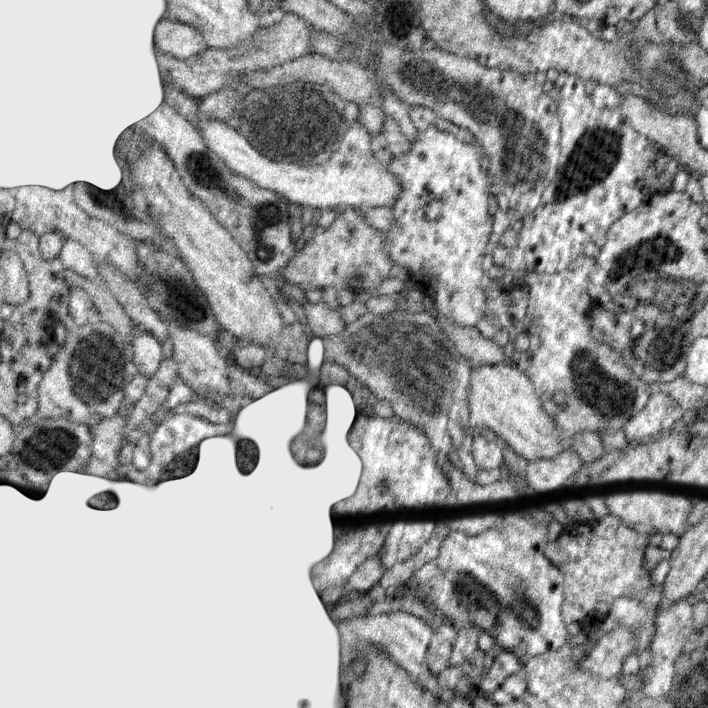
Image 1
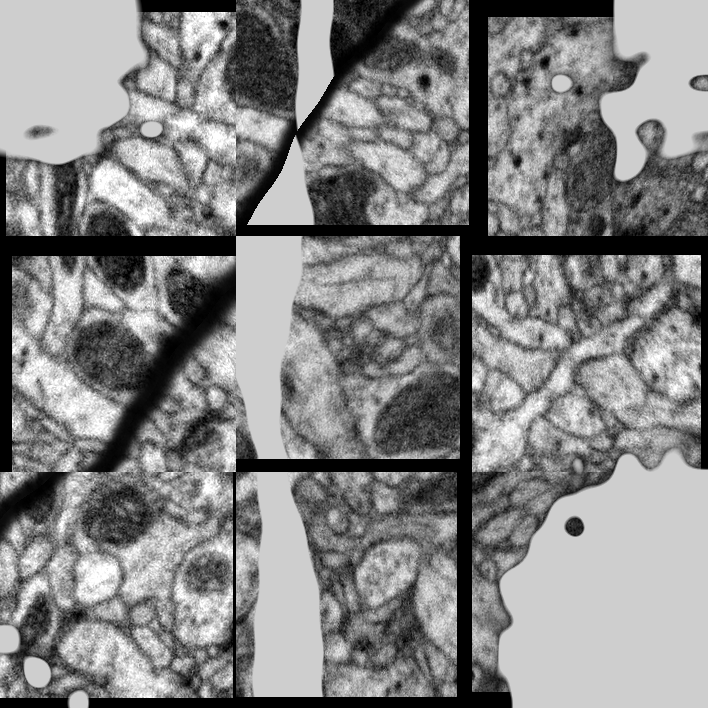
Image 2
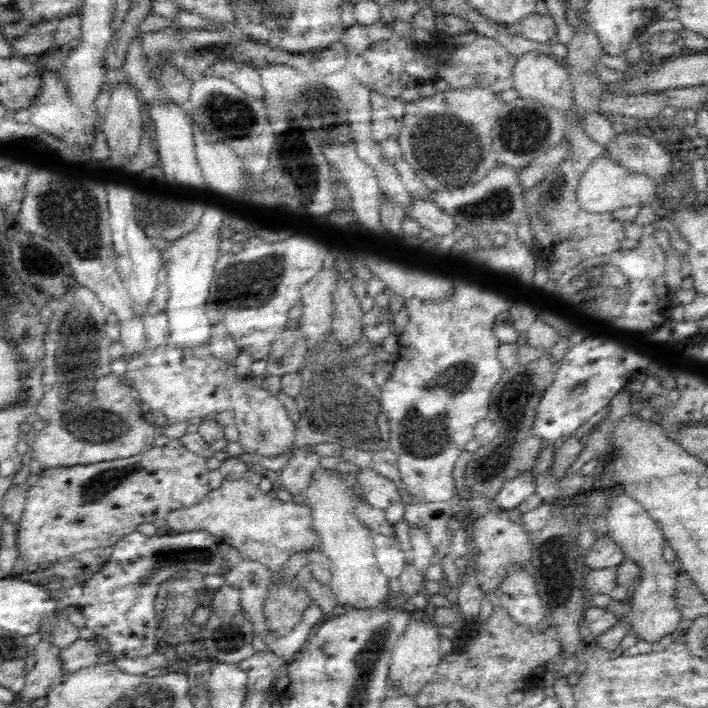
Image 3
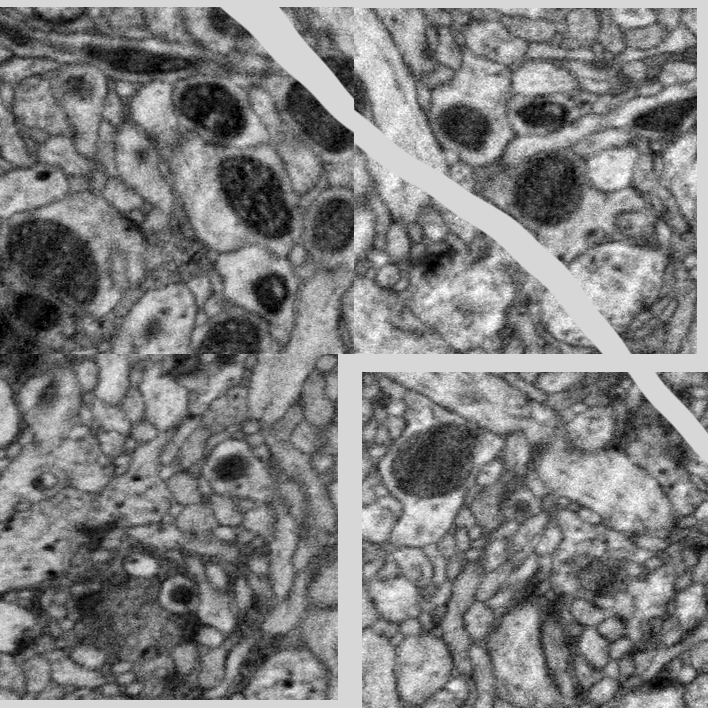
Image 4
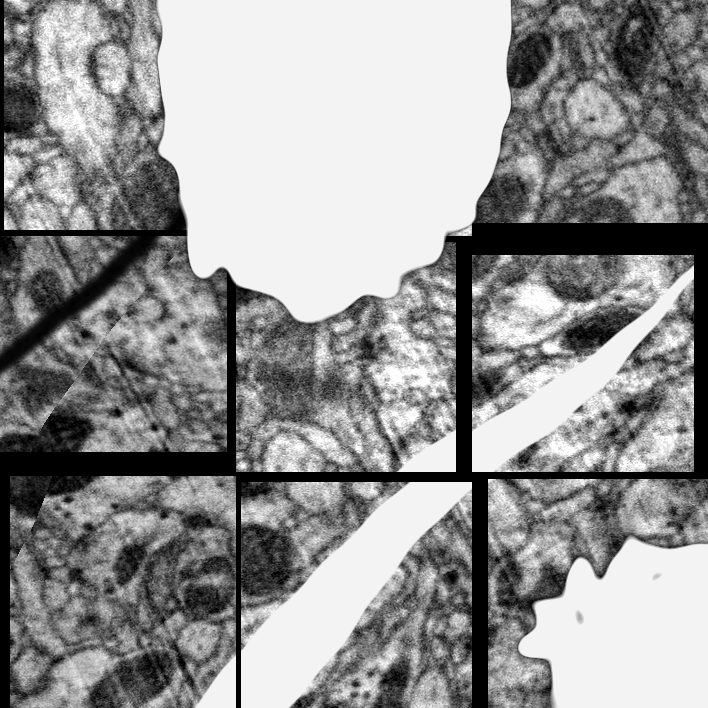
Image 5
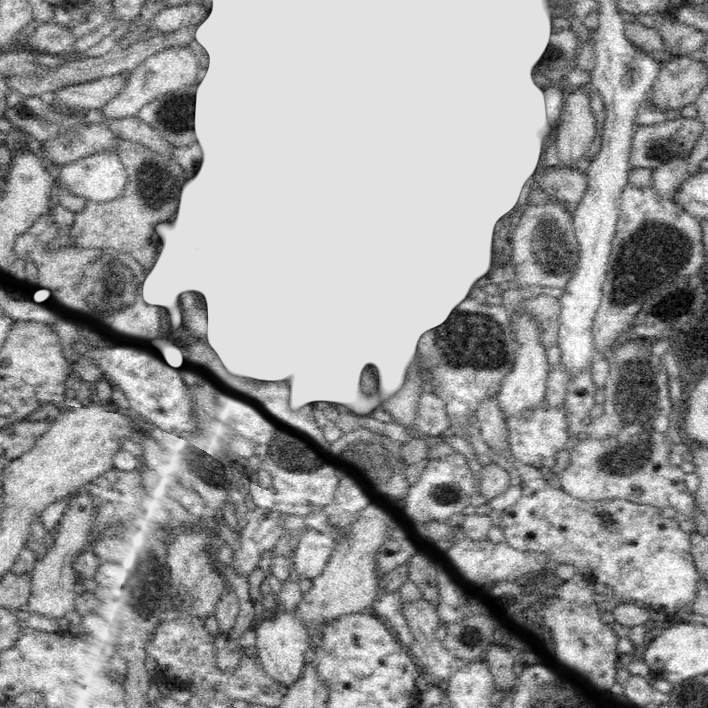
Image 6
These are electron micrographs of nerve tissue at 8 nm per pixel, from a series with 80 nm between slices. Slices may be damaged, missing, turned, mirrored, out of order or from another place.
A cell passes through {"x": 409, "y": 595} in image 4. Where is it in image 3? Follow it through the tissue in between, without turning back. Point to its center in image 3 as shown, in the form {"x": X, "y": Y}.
{"x": 388, "y": 553}

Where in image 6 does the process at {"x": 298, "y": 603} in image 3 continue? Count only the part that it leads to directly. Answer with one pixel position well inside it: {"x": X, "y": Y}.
{"x": 422, "y": 618}

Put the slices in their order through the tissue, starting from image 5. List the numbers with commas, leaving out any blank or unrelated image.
5, 1, 3, 6, 2, 4

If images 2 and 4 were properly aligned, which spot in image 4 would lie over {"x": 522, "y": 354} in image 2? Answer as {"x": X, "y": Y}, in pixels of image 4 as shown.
{"x": 306, "y": 518}

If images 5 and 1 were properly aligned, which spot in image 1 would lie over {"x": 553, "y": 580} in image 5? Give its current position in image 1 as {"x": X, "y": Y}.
{"x": 496, "y": 572}

